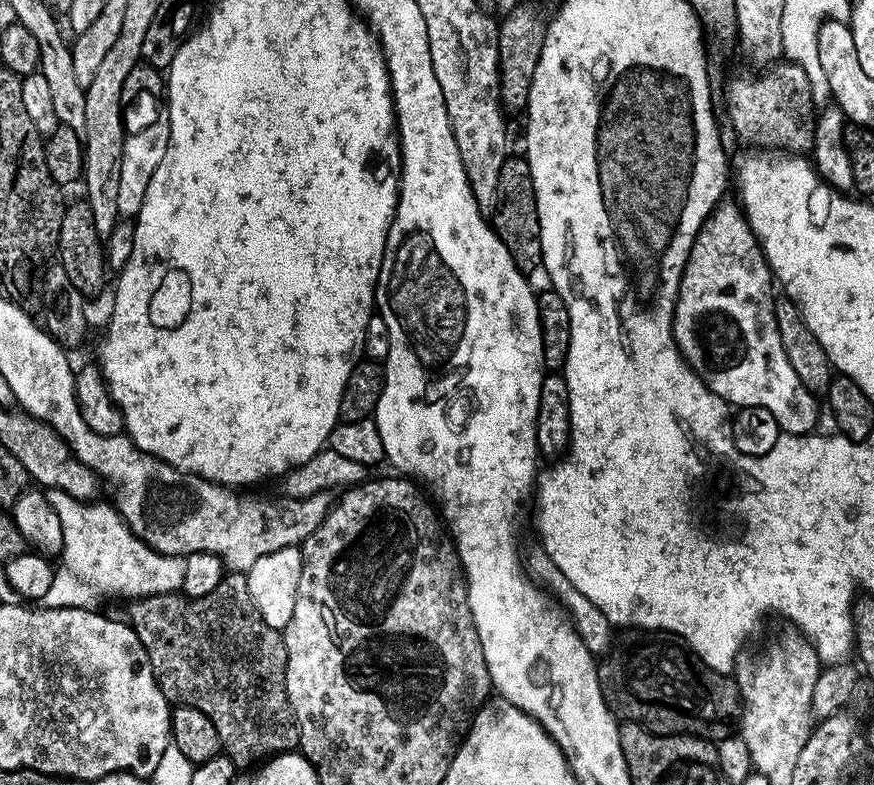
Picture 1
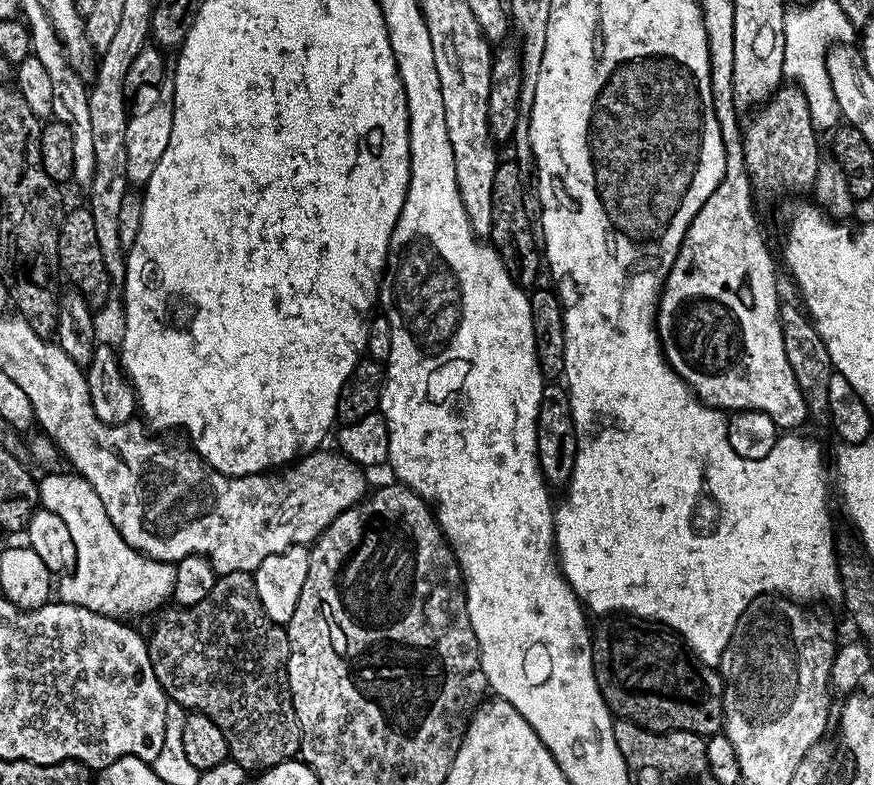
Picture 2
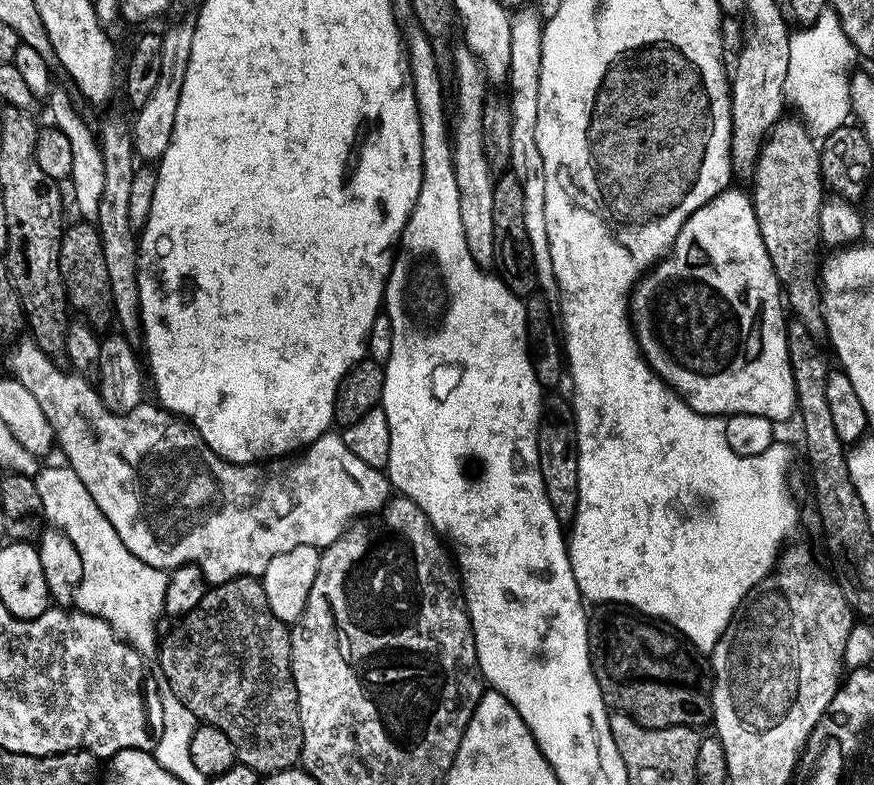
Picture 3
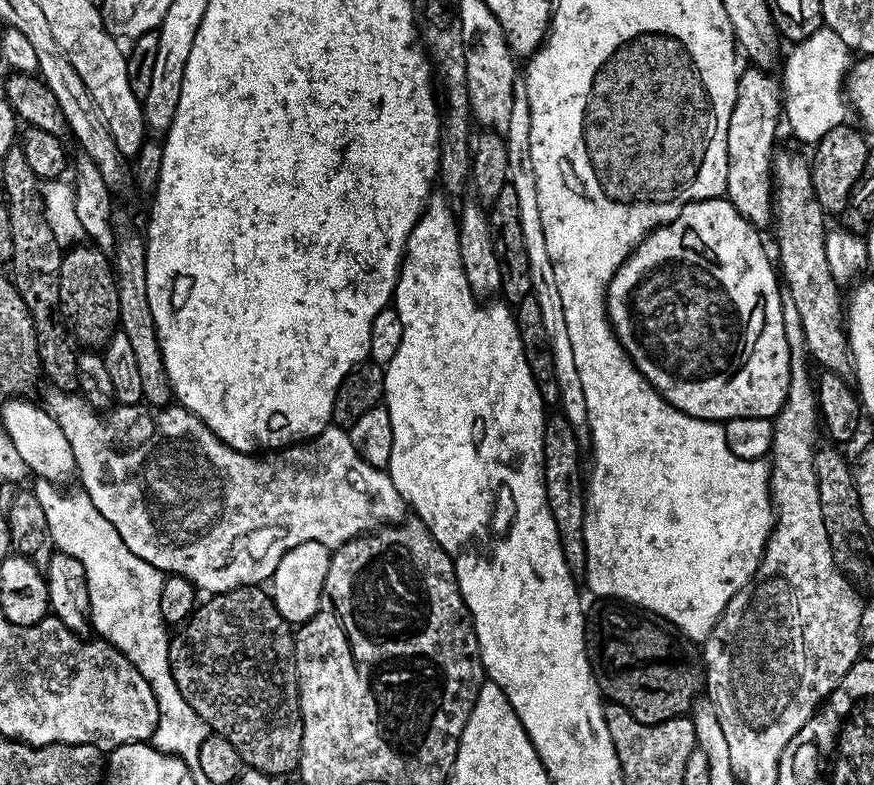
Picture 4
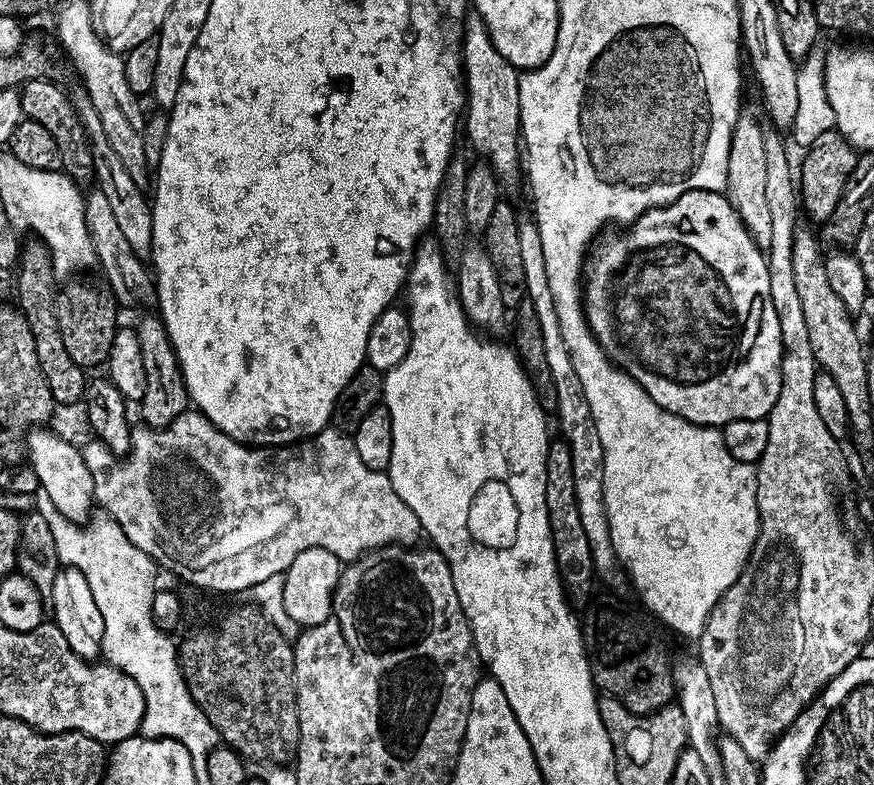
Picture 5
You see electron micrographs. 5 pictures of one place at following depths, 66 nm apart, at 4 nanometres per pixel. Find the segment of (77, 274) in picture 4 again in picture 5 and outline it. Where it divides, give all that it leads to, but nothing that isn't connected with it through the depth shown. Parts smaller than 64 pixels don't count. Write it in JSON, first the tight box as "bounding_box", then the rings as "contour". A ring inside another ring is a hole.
{"bounding_box":[56,278,118,370],"contour":[[[76,278],[59,289],[56,293],[56,313],[58,314],[58,330],[62,330],[62,342],[70,358],[78,362],[78,366],[91,370],[107,365],[110,346],[114,346],[114,334],[118,327],[116,321],[117,301],[107,291],[99,292],[84,278]]]}

